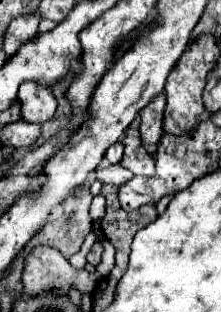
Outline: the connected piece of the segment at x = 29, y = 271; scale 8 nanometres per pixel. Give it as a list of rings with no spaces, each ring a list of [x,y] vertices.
[[[35,248],[25,260],[23,286],[25,294],[29,296],[37,296],[43,292],[69,296],[71,288],[77,288],[81,294],[93,292],[99,278],[99,272],[89,274],[85,270],[73,268],[59,250]]]

